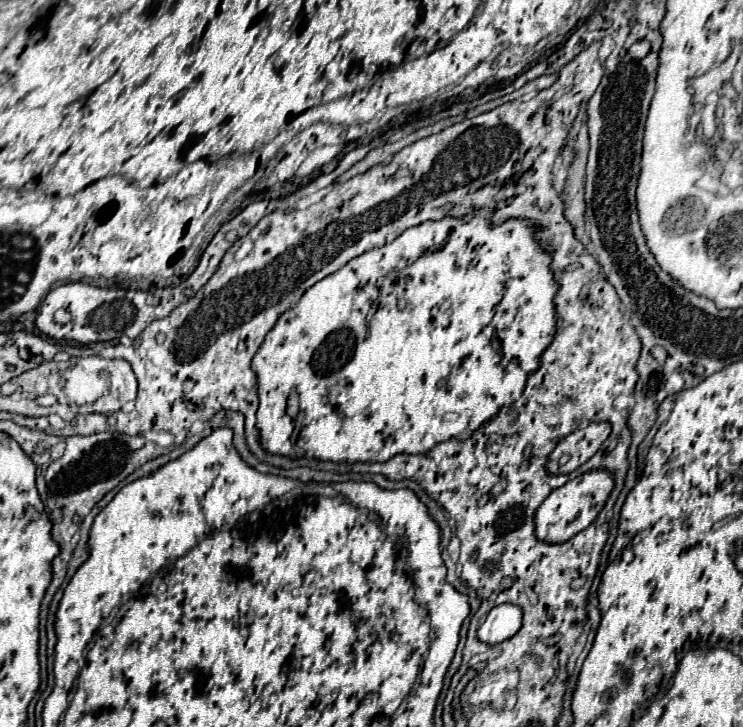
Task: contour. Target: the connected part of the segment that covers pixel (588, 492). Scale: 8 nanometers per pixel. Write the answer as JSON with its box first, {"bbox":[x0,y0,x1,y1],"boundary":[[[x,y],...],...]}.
{"bbox":[536,469,614,543],"boundary":[[[606,469],[588,471],[584,475],[570,479],[562,487],[554,489],[536,511],[538,539],[548,541],[548,543],[562,543],[562,541],[568,541],[570,537],[574,537],[578,531],[586,529],[598,517],[602,507],[606,505],[606,499],[610,497],[612,489],[614,489],[614,479]]]}

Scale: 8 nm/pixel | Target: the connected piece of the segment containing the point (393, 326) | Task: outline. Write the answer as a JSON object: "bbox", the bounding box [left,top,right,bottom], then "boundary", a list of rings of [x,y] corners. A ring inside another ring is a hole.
{"bbox":[252,207,560,463],"boundary":[[[482,207],[482,209],[474,209],[464,217],[448,215],[440,221],[424,221],[420,225],[414,225],[406,229],[400,237],[396,237],[392,243],[386,243],[382,247],[376,247],[372,251],[354,257],[342,269],[312,285],[292,309],[284,311],[278,317],[276,325],[266,335],[264,343],[260,345],[260,349],[252,359],[252,369],[256,371],[258,377],[258,395],[260,395],[256,427],[260,431],[260,441],[264,443],[266,451],[278,455],[294,455],[294,443],[292,443],[294,419],[288,415],[288,399],[292,391],[298,393],[298,407],[300,407],[298,441],[306,441],[306,455],[322,461],[350,461],[350,463],[384,461],[400,453],[424,453],[430,451],[436,443],[448,439],[458,439],[458,441],[468,439],[484,423],[494,419],[504,405],[514,403],[522,395],[528,377],[540,369],[540,357],[552,343],[556,331],[560,329],[560,319],[554,303],[560,285],[550,267],[552,265],[550,249],[536,239],[538,225],[532,219],[508,219],[502,225],[492,225],[490,221],[492,215],[494,209]],[[406,275],[412,277],[410,283],[402,281]],[[398,299],[406,299],[404,309],[398,307]]]}

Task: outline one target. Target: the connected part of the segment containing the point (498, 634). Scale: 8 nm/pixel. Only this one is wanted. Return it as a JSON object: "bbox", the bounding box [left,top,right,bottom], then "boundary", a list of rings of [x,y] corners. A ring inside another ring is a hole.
{"bbox":[478,603,522,645],"boundary":[[[502,603],[488,613],[486,621],[478,629],[478,639],[488,645],[496,645],[514,637],[520,627],[522,627],[522,609],[512,603]]]}

